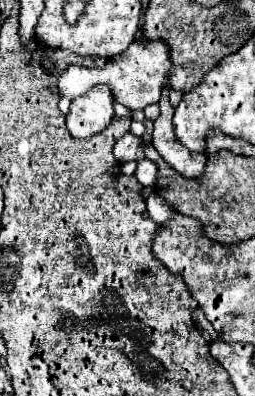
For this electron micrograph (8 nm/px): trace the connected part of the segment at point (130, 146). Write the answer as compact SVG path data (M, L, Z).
M130 131L114 145L114 155L116 155L116 160L120 163L124 161L136 160L137 153L142 149L142 137L136 137L132 135Z

